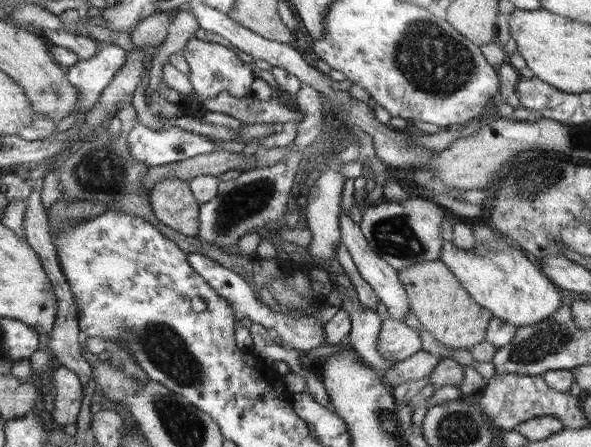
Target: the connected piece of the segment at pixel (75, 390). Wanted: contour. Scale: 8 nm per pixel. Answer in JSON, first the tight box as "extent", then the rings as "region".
{"extent":[52,365,83,426],"region":[[[57,365],[53,374],[55,402],[52,416],[63,426],[75,426],[83,400],[83,389],[78,376],[63,365]]]}

